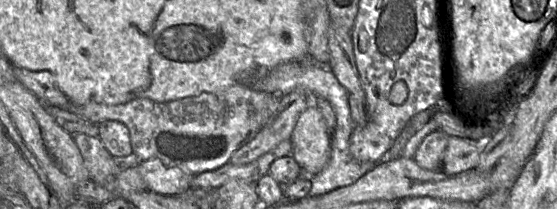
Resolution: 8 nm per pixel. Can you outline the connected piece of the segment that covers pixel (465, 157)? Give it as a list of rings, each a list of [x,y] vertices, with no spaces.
[[[450,136],[444,152],[441,171],[453,176],[476,168],[484,141]]]

